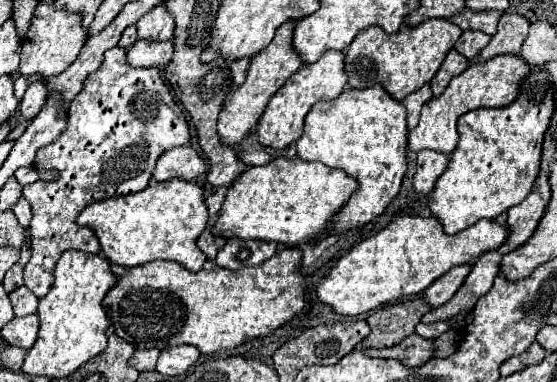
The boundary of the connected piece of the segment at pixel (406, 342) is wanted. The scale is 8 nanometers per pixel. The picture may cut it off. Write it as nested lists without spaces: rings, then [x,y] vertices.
[[[411,334],[403,338],[403,342],[391,348],[375,350],[375,348],[365,348],[363,344],[359,344],[355,346],[355,352],[363,352],[371,358],[395,358],[403,362],[405,366],[421,366],[433,358],[433,340],[425,340],[425,338],[419,338],[417,334]]]

